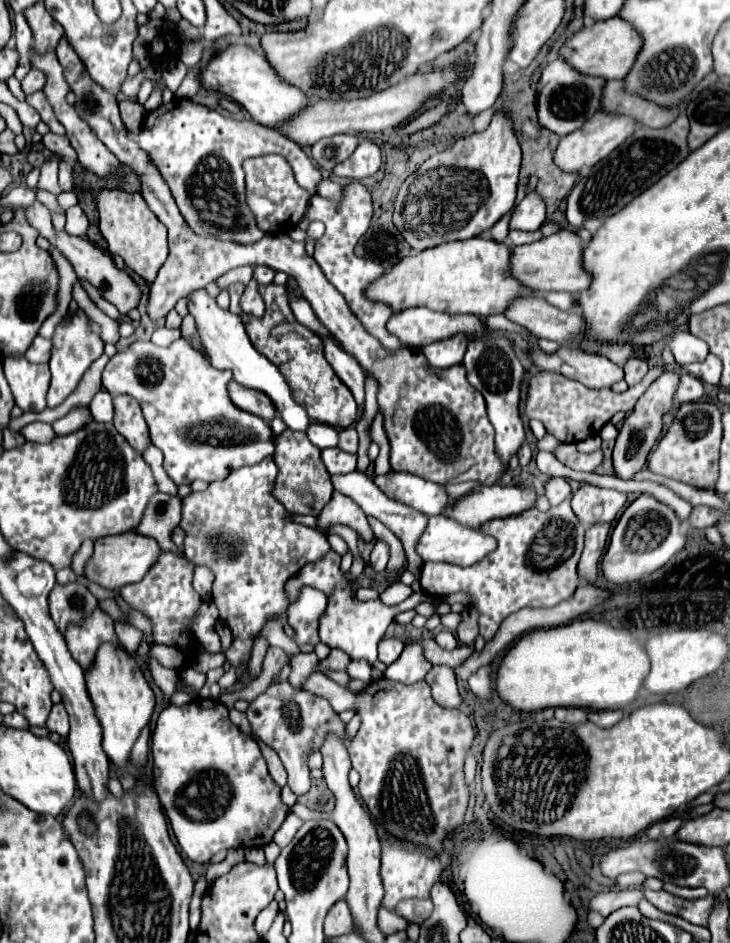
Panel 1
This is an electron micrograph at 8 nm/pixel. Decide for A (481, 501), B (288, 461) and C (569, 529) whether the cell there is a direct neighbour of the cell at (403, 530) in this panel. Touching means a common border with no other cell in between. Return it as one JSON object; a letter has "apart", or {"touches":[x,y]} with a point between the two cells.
{"A":"apart","B":{"touches":[332,483]},"C":{"touches":[420,570]}}

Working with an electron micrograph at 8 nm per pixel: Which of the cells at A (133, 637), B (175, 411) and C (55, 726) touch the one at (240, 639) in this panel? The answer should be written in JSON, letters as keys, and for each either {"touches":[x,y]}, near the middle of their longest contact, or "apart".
{"A":"apart","B":{"touches":[241,467]},"C":"apart"}

